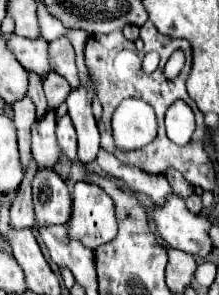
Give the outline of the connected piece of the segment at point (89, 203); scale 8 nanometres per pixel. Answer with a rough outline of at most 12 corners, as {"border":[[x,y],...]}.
{"border":[[75,184],[67,228],[91,250],[115,238],[101,186]]}

